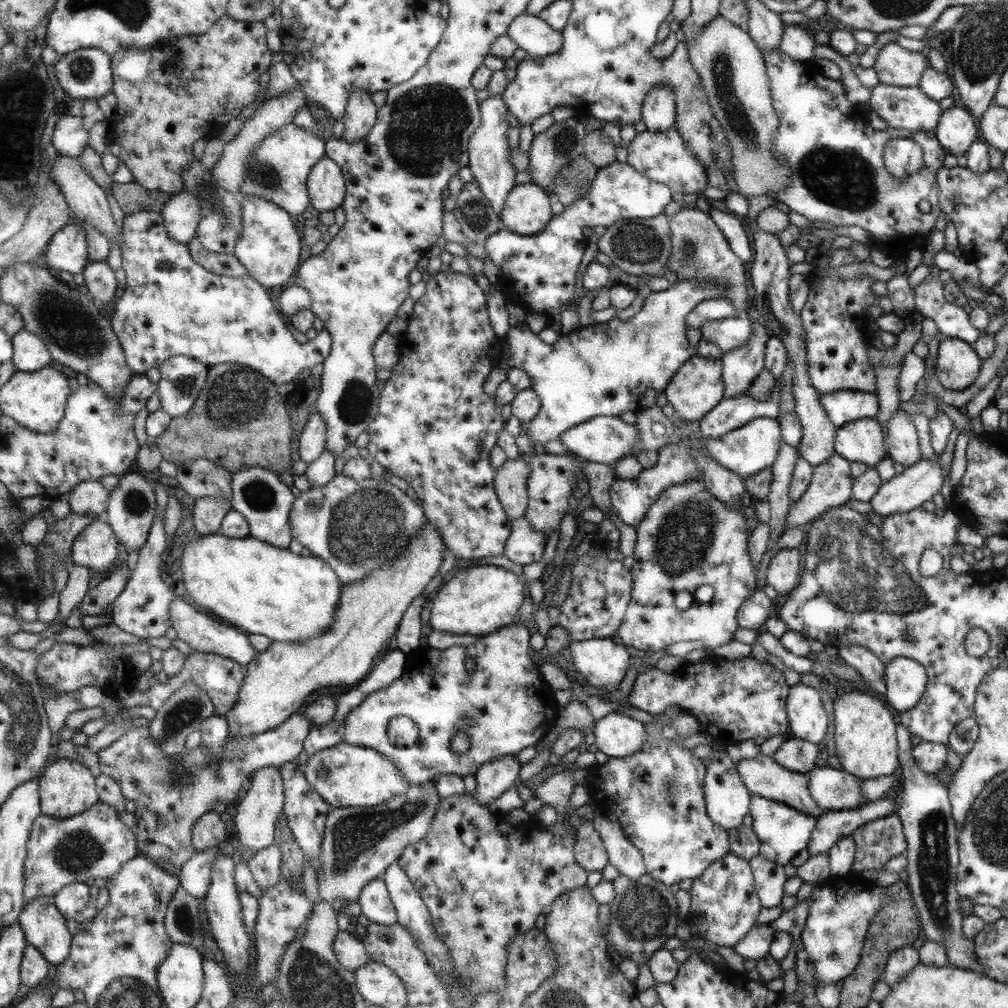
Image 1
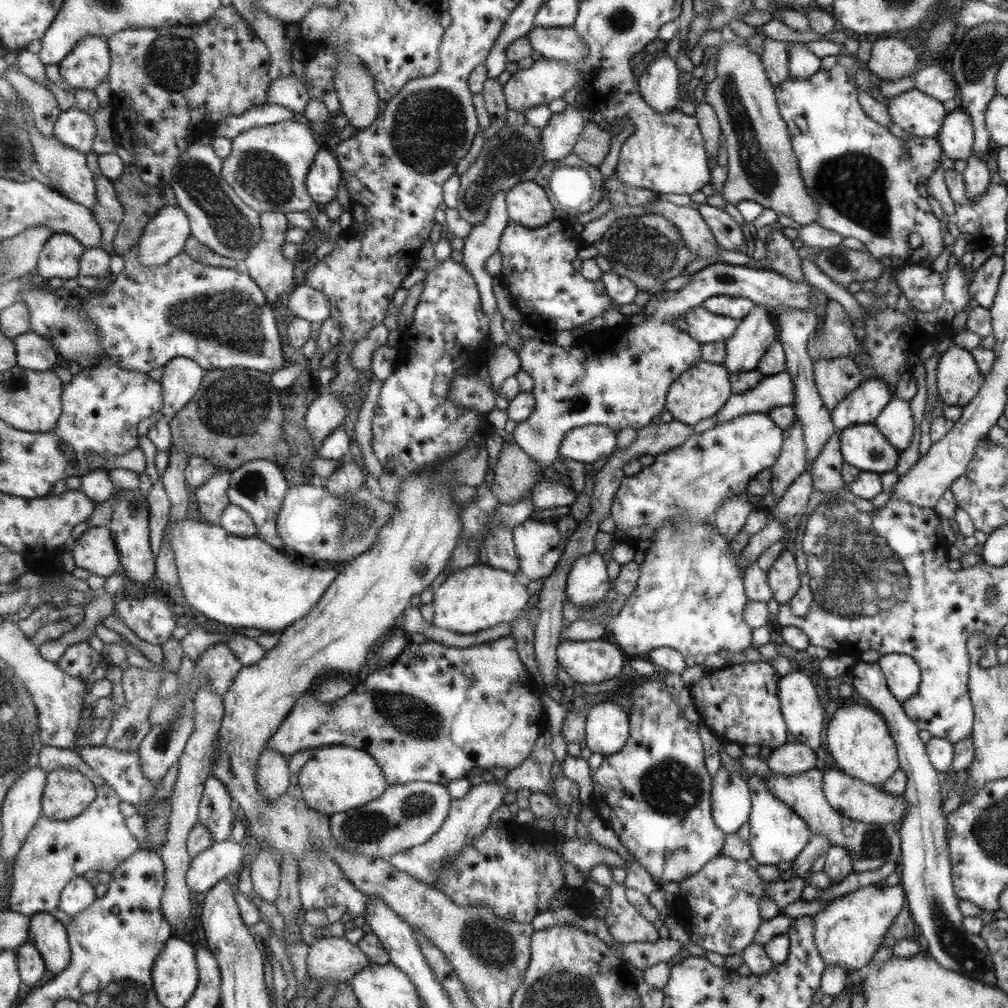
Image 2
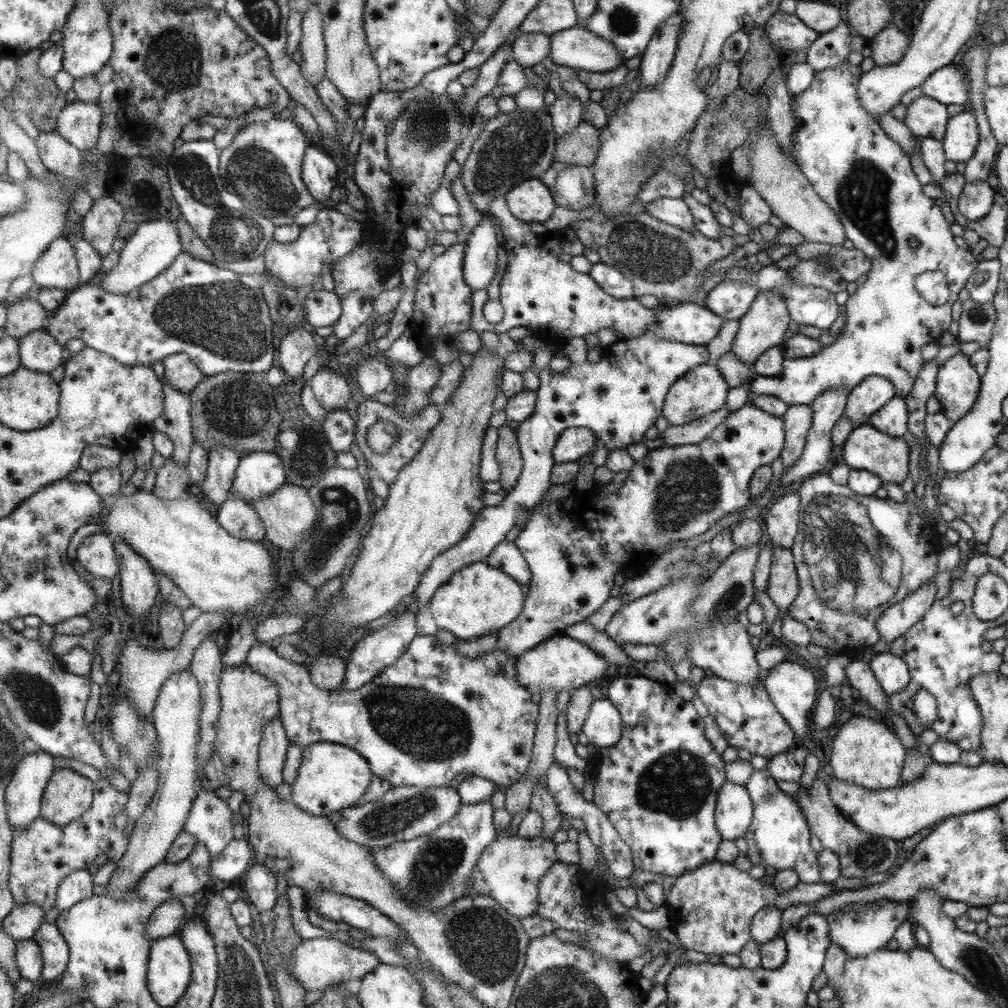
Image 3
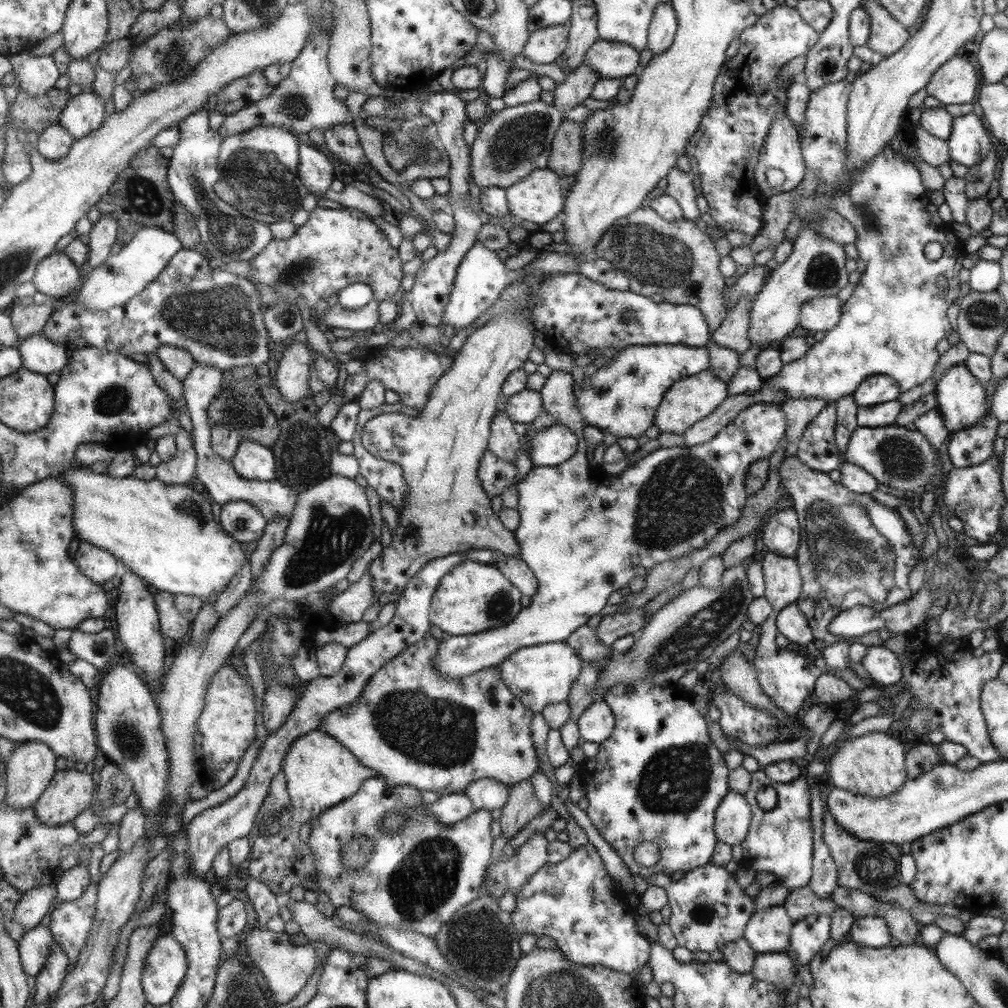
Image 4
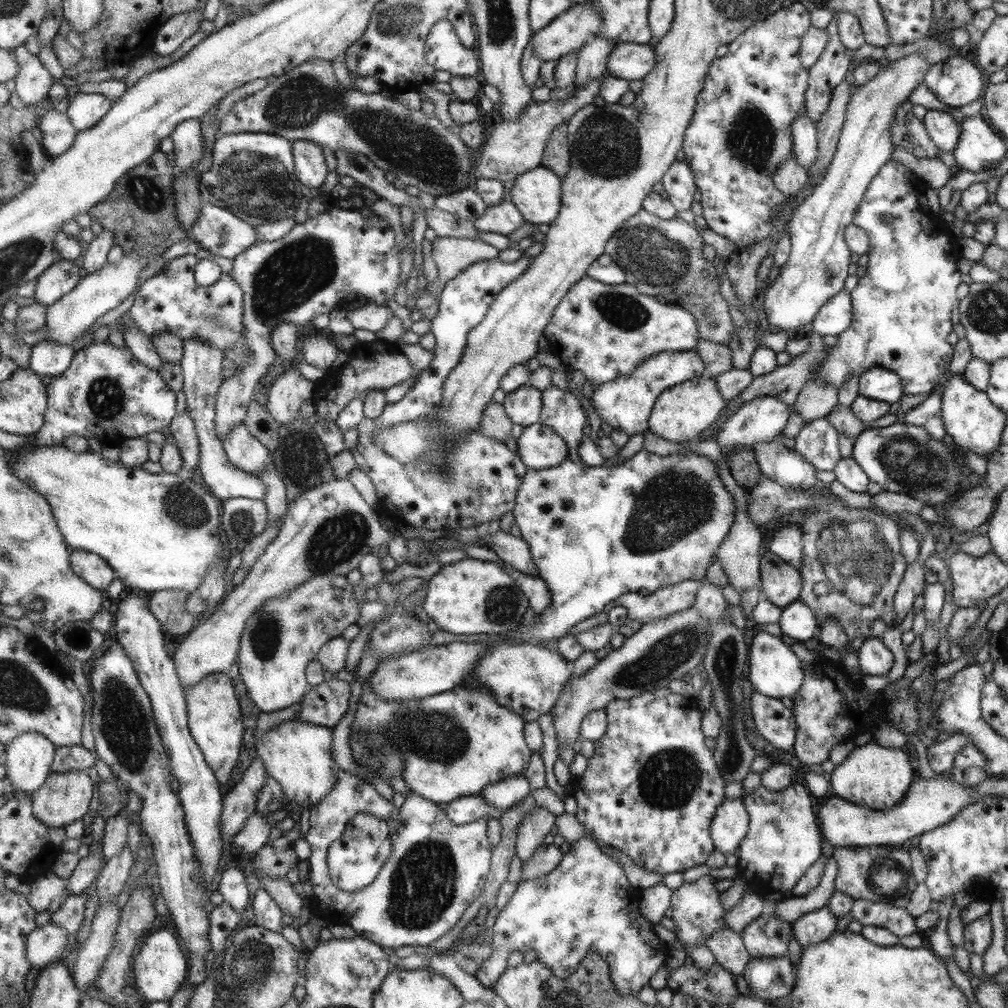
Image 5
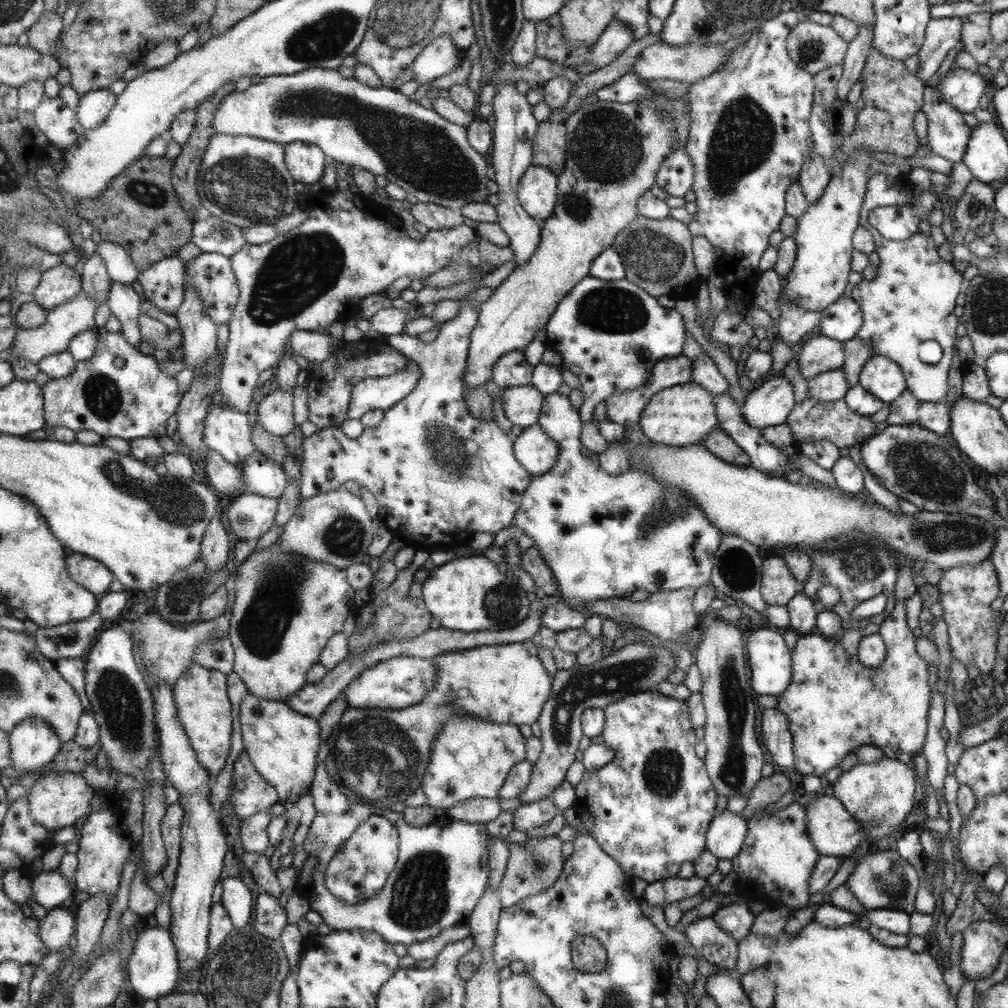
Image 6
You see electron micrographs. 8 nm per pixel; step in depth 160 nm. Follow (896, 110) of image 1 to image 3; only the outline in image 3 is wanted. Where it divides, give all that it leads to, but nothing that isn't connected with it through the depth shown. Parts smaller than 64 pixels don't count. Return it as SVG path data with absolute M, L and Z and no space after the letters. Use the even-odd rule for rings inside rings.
M922 94L908 104L903 122L909 132L919 140L933 138L941 141L944 139L945 129L950 119L945 107L946 105L941 104L940 101Z

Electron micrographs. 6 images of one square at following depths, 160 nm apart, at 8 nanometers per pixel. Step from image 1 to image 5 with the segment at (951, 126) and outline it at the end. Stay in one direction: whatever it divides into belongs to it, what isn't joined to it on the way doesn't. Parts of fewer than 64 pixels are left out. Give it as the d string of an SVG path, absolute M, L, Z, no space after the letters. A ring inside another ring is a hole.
M964 117L960 140L952 155L960 170L983 172L991 170L999 160L1003 160L1005 146L982 117Z

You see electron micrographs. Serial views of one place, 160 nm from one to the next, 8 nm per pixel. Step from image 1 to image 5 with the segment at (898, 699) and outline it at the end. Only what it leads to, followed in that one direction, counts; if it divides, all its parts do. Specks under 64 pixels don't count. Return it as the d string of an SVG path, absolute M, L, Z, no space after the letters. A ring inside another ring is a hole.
M867 637L856 650L860 673L865 676L885 676L893 665L893 655L881 638Z

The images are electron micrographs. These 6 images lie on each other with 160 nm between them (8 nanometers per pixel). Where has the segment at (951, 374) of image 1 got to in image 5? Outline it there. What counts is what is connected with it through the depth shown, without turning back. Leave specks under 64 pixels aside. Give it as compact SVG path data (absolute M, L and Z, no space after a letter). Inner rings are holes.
M953 375L941 387L940 416L944 430L958 447L981 456L989 456L1000 447L1001 431L1005 426L1005 413L988 400L987 394L973 388L962 375Z

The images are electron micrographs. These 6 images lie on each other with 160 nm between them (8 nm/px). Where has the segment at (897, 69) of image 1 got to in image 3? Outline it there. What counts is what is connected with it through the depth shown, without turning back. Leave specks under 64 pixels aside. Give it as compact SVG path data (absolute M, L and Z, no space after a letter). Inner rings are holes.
M886 24L872 39L868 41L871 50L869 58L879 66L891 66L897 64L904 58L908 50L909 38L903 36L895 28L895 24Z

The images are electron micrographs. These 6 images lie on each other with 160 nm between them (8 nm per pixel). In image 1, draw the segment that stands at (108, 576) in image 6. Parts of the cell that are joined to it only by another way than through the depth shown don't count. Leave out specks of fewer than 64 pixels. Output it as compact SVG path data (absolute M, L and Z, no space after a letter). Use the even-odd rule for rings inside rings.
M102 517L77 538L72 548L73 560L79 566L105 572L119 558L119 542L112 526Z

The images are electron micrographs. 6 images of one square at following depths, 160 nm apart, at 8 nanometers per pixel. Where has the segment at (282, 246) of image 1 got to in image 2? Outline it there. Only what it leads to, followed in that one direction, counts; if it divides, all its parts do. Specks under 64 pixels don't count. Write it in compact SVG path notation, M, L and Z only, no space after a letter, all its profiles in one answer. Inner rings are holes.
M261 212L263 238L249 253L245 260L248 272L253 280L260 284L270 303L277 302L283 294L287 294L295 285L295 264L281 253L281 246L286 242L289 222L283 212Z

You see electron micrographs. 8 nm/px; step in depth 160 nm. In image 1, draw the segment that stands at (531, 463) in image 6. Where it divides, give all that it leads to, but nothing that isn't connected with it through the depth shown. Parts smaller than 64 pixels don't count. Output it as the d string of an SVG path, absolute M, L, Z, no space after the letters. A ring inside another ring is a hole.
M597 416L586 423L569 428L568 431L558 437L558 440L573 456L581 458L581 461L610 466L617 460L623 459L636 447L635 444L639 435L640 430L637 430L635 424L627 424L619 417Z

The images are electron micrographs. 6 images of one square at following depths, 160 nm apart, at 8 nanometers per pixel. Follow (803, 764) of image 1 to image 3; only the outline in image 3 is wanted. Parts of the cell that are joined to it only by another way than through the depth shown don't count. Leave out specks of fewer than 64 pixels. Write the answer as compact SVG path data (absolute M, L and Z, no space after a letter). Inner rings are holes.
M798 745L789 752L779 752L767 759L766 771L770 772L775 780L797 782L803 770L803 759L807 749Z

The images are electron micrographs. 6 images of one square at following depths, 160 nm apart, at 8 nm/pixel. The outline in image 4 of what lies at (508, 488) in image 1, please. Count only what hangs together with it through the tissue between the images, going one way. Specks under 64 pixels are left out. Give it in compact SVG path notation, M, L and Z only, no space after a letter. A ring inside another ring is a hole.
M497 411L492 420L491 435L488 438L487 450L490 454L509 464L515 462L522 443L522 438L513 430L513 424L504 412Z

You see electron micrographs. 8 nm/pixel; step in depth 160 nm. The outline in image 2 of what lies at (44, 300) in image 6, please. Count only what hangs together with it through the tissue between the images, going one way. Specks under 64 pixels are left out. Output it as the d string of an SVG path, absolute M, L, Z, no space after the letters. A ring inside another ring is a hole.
M67 232L55 233L45 243L36 270L45 282L49 278L78 278L80 275L80 260L85 254L86 249L86 246L81 244L80 240L77 240L77 237L71 236Z

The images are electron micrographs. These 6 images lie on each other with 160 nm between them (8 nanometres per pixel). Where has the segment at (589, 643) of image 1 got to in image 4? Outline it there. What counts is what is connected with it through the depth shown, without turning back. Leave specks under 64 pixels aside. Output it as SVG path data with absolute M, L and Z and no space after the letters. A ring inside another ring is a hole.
M553 642L520 648L503 662L497 663L495 668L501 670L500 680L511 689L512 695L533 714L539 714L550 704L568 699L571 686L584 668L584 663L570 646L564 642Z

